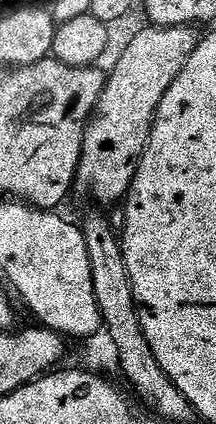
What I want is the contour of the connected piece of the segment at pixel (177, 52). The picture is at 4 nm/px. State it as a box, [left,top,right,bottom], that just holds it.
[77,28,197,205]

